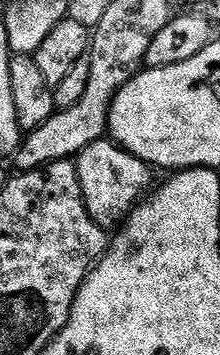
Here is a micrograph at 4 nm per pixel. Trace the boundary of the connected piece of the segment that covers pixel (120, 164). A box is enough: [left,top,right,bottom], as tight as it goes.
[75,137,154,229]

